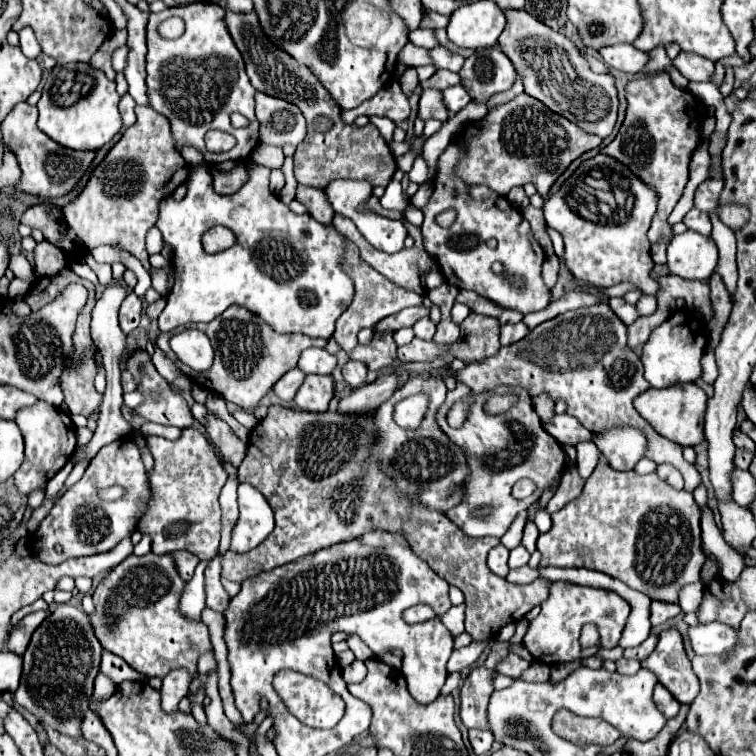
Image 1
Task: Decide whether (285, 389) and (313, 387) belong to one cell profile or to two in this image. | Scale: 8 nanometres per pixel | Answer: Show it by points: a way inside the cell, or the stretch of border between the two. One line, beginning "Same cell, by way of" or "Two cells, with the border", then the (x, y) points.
Two cells, with the border (292, 404), (294, 398), (296, 397), (296, 394), (298, 393), (298, 390), (302, 387), (302, 384), (305, 382), (307, 375)

